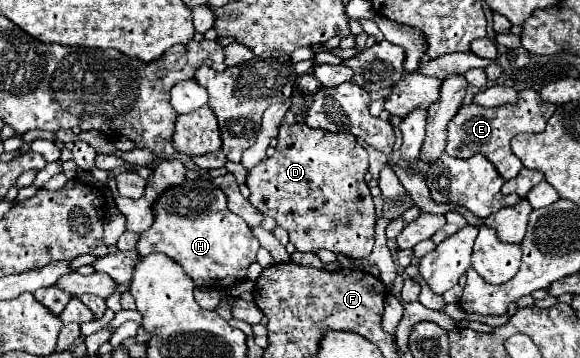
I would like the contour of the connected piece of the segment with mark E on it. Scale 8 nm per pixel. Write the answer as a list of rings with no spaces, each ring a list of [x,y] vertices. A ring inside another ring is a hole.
[[[524,89],[518,93],[516,103],[508,103],[504,107],[484,109],[482,105],[464,105],[458,109],[456,117],[448,123],[448,139],[446,153],[452,157],[468,159],[476,153],[482,153],[502,175],[502,179],[512,179],[522,169],[520,159],[510,149],[510,139],[518,133],[540,133],[546,127],[546,121],[552,117],[554,105],[540,99],[534,89]]]

